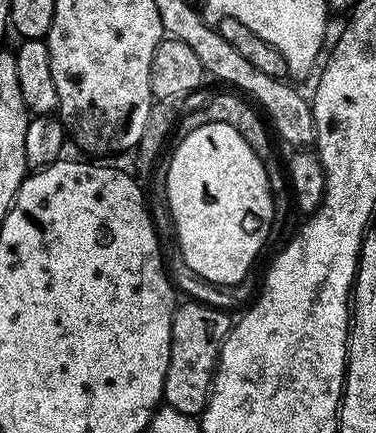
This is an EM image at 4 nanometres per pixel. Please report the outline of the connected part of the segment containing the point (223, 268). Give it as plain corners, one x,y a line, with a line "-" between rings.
205,125
189,130
174,149
166,169
166,201
174,216
178,245
182,248
185,267
196,278
216,286
236,284
251,272
258,252
266,245
270,224
276,218
272,182
266,173
267,162
257,157
250,144
231,125

